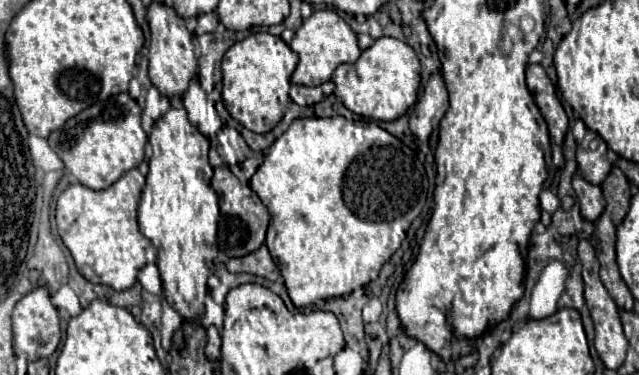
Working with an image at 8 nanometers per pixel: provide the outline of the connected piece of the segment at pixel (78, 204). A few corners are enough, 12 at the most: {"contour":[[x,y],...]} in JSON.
{"contour":[[145,176],[71,184],[57,232],[93,284],[129,290],[157,250],[137,226]]}

